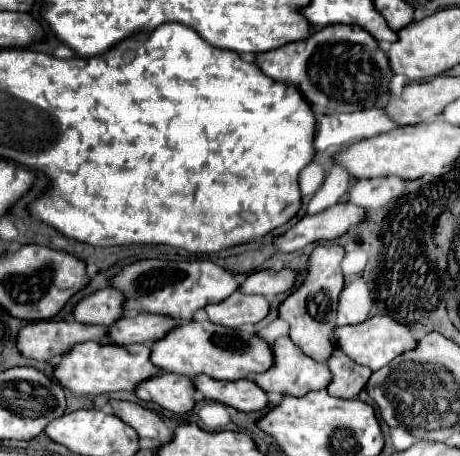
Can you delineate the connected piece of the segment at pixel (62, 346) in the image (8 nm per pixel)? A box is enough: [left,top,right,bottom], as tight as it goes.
[17,320,109,360]

